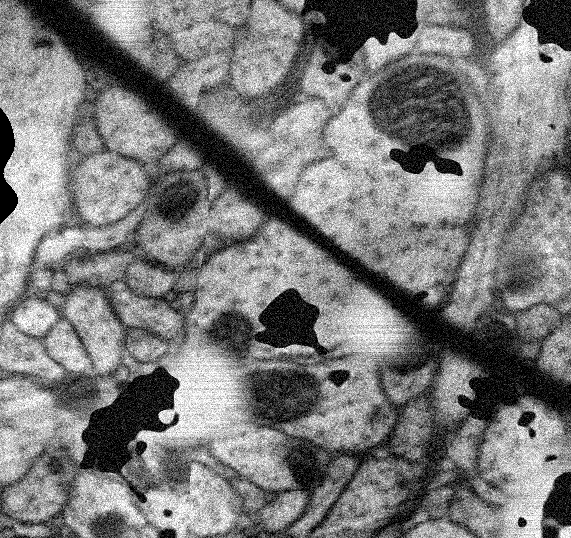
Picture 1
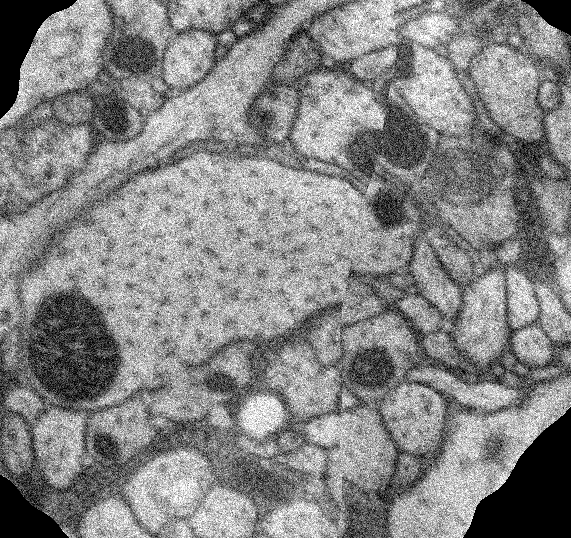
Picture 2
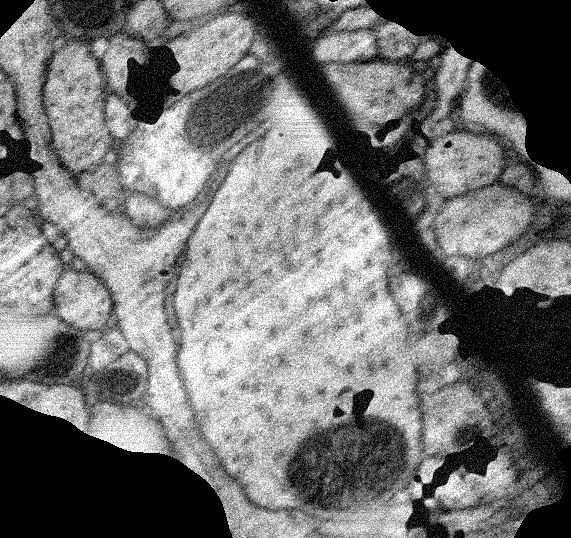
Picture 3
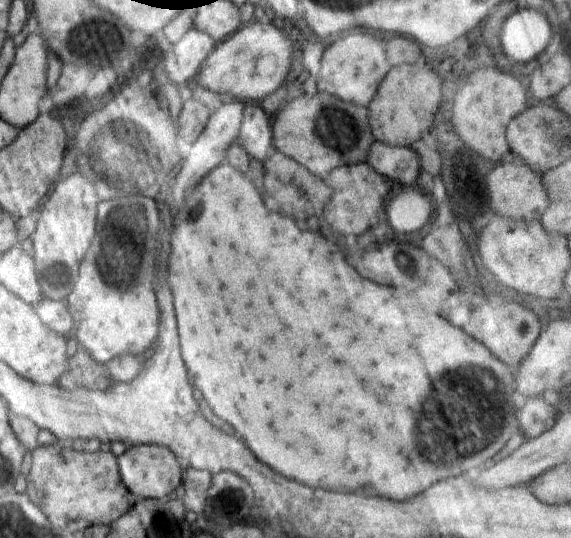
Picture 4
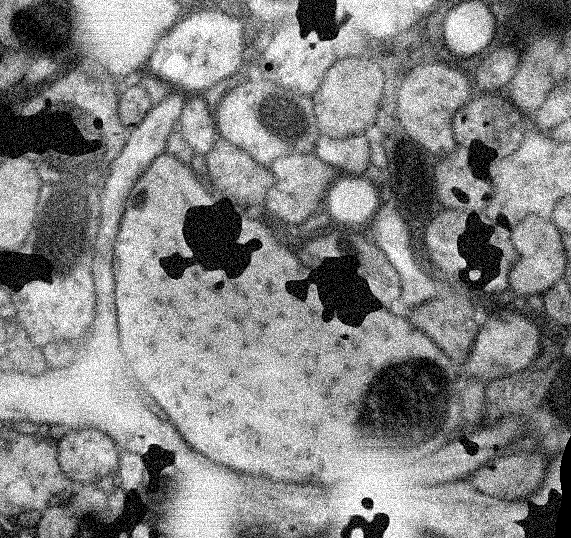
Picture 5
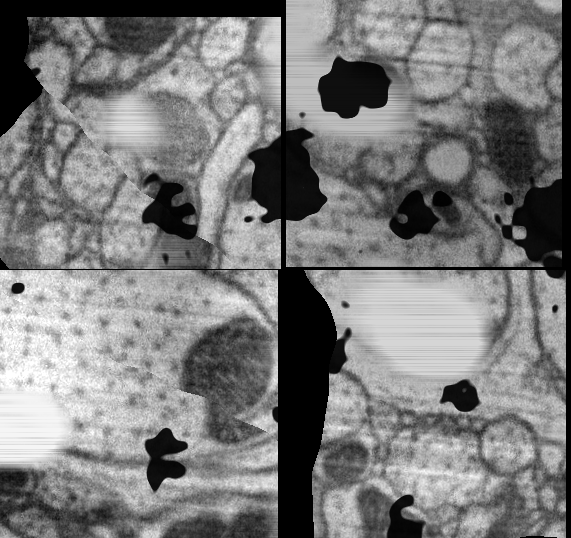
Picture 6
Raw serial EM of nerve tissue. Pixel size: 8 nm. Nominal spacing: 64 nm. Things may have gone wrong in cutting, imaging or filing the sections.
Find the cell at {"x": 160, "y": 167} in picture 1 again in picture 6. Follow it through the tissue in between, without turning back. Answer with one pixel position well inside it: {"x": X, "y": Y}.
{"x": 453, "y": 115}

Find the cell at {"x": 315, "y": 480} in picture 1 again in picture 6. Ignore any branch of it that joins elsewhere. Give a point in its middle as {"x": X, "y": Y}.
{"x": 129, "y": 228}

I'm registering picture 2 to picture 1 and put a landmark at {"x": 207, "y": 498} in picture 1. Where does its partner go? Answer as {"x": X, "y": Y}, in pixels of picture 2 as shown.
{"x": 497, "y": 82}

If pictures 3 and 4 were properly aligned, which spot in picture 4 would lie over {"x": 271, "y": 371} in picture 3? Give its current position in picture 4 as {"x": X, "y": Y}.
{"x": 335, "y": 402}

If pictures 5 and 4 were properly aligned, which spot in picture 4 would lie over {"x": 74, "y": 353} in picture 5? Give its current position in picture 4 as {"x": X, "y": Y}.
{"x": 134, "y": 367}

